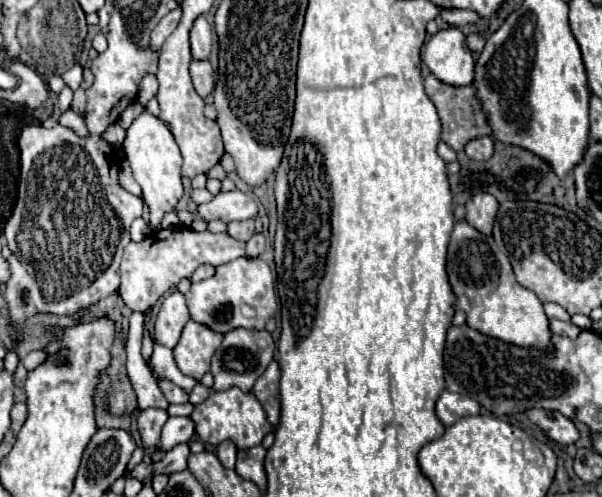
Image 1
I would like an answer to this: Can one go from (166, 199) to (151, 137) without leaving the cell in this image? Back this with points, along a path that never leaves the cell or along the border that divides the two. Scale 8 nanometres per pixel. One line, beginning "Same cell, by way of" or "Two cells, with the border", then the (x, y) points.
Same cell, by way of (155, 170)

